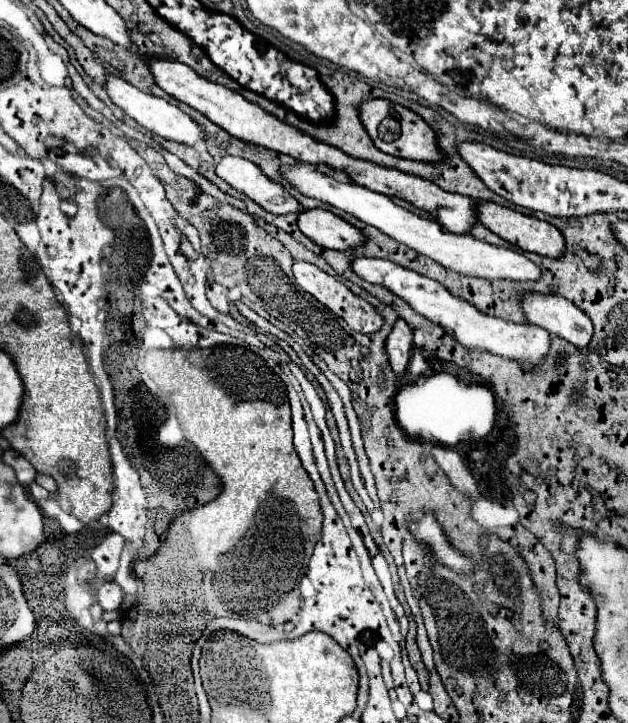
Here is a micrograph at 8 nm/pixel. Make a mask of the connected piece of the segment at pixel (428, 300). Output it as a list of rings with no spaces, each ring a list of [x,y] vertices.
[[[358,257],[358,259],[352,261],[352,269],[354,269],[356,275],[366,279],[368,283],[384,285],[386,289],[390,289],[392,293],[402,297],[406,303],[410,303],[410,307],[416,313],[420,313],[426,319],[430,319],[432,323],[444,327],[462,345],[482,349],[482,351],[490,351],[490,353],[496,353],[496,355],[504,355],[504,357],[516,359],[520,363],[532,363],[536,369],[550,349],[550,333],[546,329],[536,327],[532,323],[512,323],[512,321],[498,319],[494,315],[482,313],[470,301],[452,295],[438,281],[434,281],[426,275],[420,275],[412,269],[406,269],[398,263],[392,263],[392,261],[386,261],[386,259]]]

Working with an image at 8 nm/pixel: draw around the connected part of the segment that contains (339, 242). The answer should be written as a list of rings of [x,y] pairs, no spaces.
[[[324,209],[304,211],[298,217],[298,227],[316,245],[326,249],[348,251],[348,249],[362,247],[366,243],[366,235],[358,227],[350,225],[342,217]]]

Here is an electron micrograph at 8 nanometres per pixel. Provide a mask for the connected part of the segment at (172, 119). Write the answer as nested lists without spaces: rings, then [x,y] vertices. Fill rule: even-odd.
[[[108,75],[106,79],[106,91],[110,95],[110,99],[124,109],[126,115],[130,115],[132,119],[136,119],[144,129],[152,131],[154,135],[158,137],[164,137],[164,139],[170,139],[170,141],[176,141],[176,143],[184,143],[184,145],[190,145],[190,147],[200,147],[204,145],[206,141],[206,131],[190,117],[186,115],[180,107],[160,99],[160,97],[154,97],[150,93],[144,93],[140,89],[136,89],[134,85],[130,85],[128,81],[120,79],[120,77],[114,77],[114,75]]]

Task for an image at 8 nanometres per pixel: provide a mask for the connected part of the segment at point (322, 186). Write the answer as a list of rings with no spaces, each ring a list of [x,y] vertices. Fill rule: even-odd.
[[[296,163],[292,167],[284,167],[282,173],[302,195],[330,203],[332,207],[342,209],[342,211],[354,215],[356,219],[378,227],[382,233],[390,235],[392,239],[416,249],[418,253],[438,261],[440,265],[446,265],[448,269],[452,269],[456,273],[470,275],[470,277],[484,277],[490,281],[492,279],[534,281],[540,277],[540,269],[530,259],[526,259],[522,253],[518,253],[514,249],[490,245],[486,241],[472,237],[470,233],[462,233],[462,235],[450,233],[442,227],[442,223],[438,219],[424,219],[416,213],[410,213],[404,207],[396,205],[388,195],[364,189],[364,187],[354,185],[354,183],[338,183],[338,181],[334,181],[322,173],[316,173],[316,165]]]

